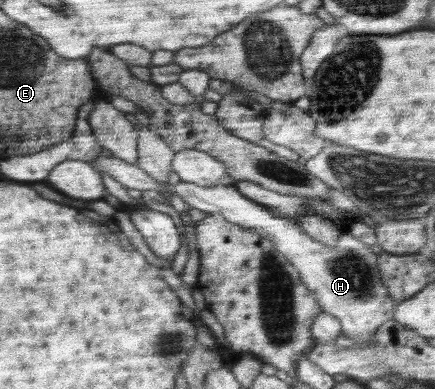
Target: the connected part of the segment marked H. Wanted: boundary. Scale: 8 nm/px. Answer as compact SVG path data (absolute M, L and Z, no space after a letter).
M109 154L98 157L93 164L94 169L100 173L106 172L124 187L130 189L154 189L154 191L168 191L171 195L178 195L191 207L207 214L222 214L232 223L244 226L251 231L256 231L267 237L275 244L276 248L294 264L300 274L300 279L308 290L316 294L316 300L323 312L334 315L339 319L342 331L346 337L354 341L372 343L374 333L378 327L394 317L396 305L388 295L388 287L382 283L380 269L378 269L378 254L372 253L370 247L354 238L348 229L342 230L336 247L324 246L303 233L301 225L295 220L282 217L276 211L260 205L244 197L232 184L218 184L216 186L200 186L200 184L180 180L172 185L158 182L154 177L140 169L137 164L126 163Z

